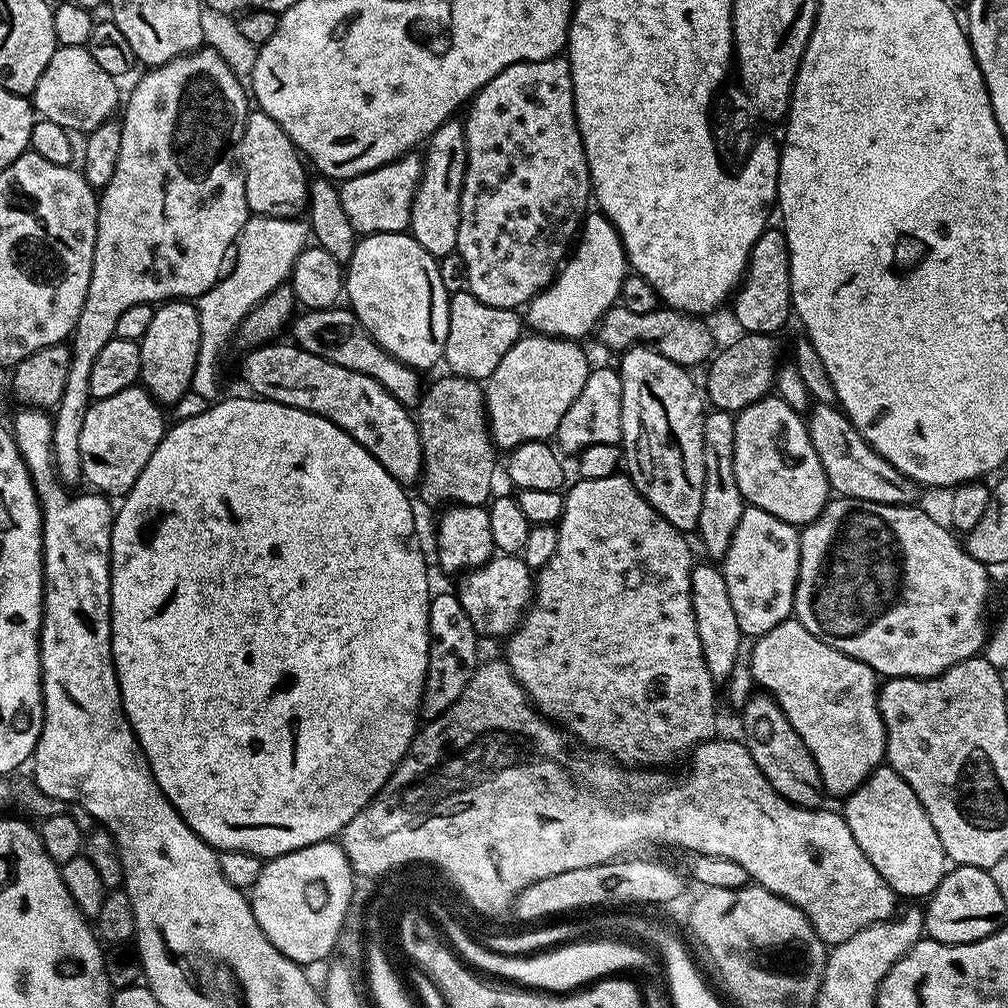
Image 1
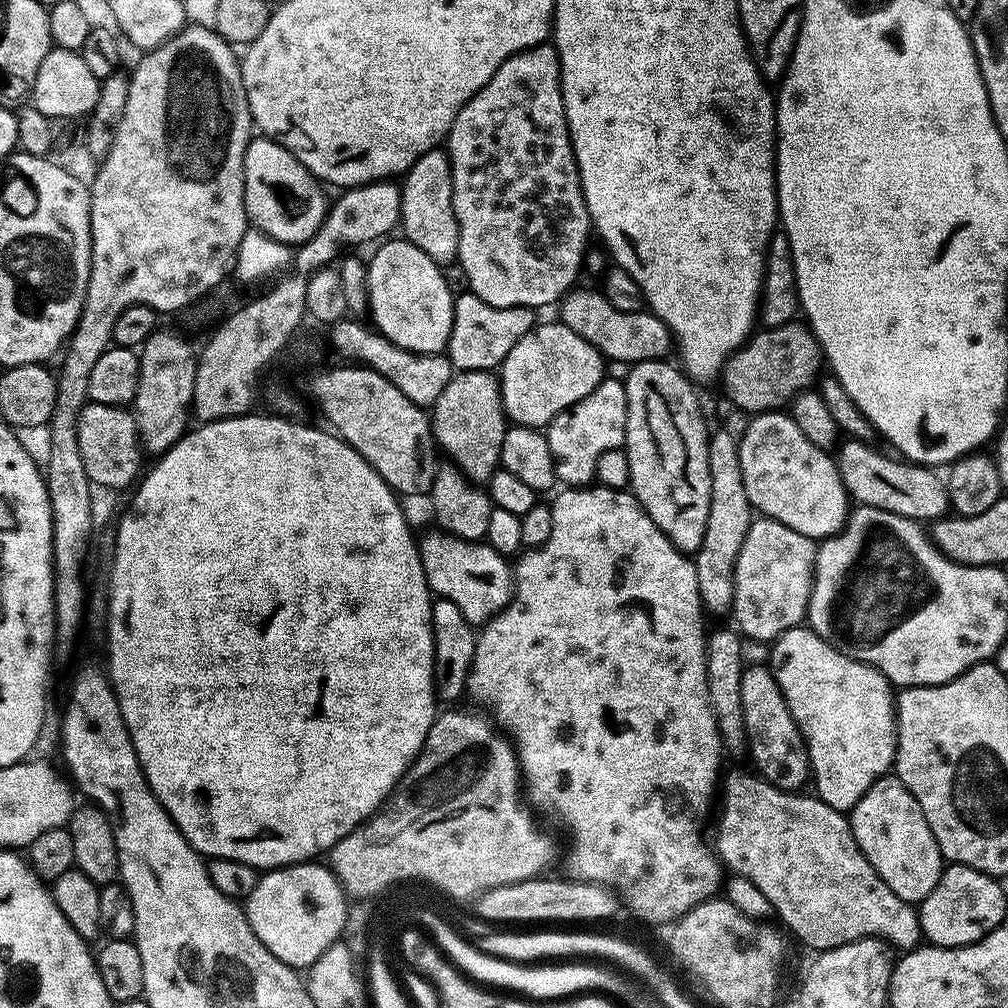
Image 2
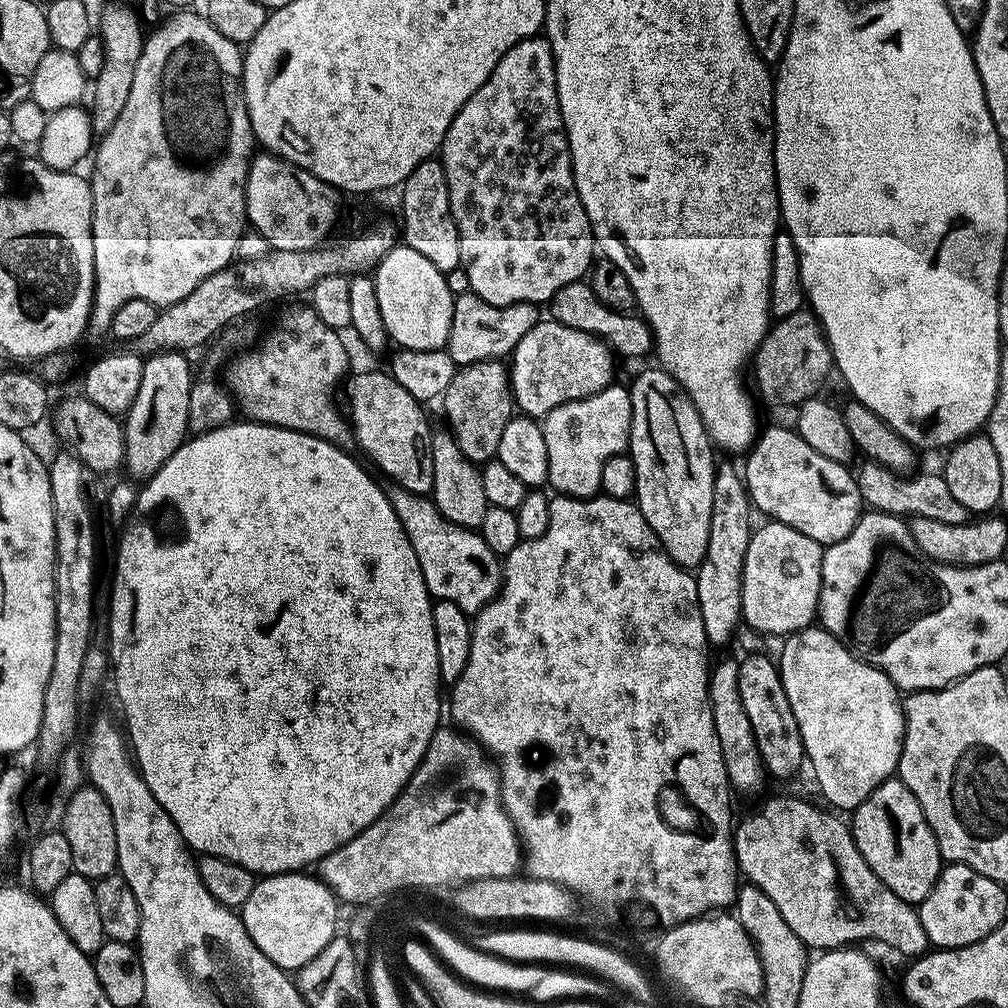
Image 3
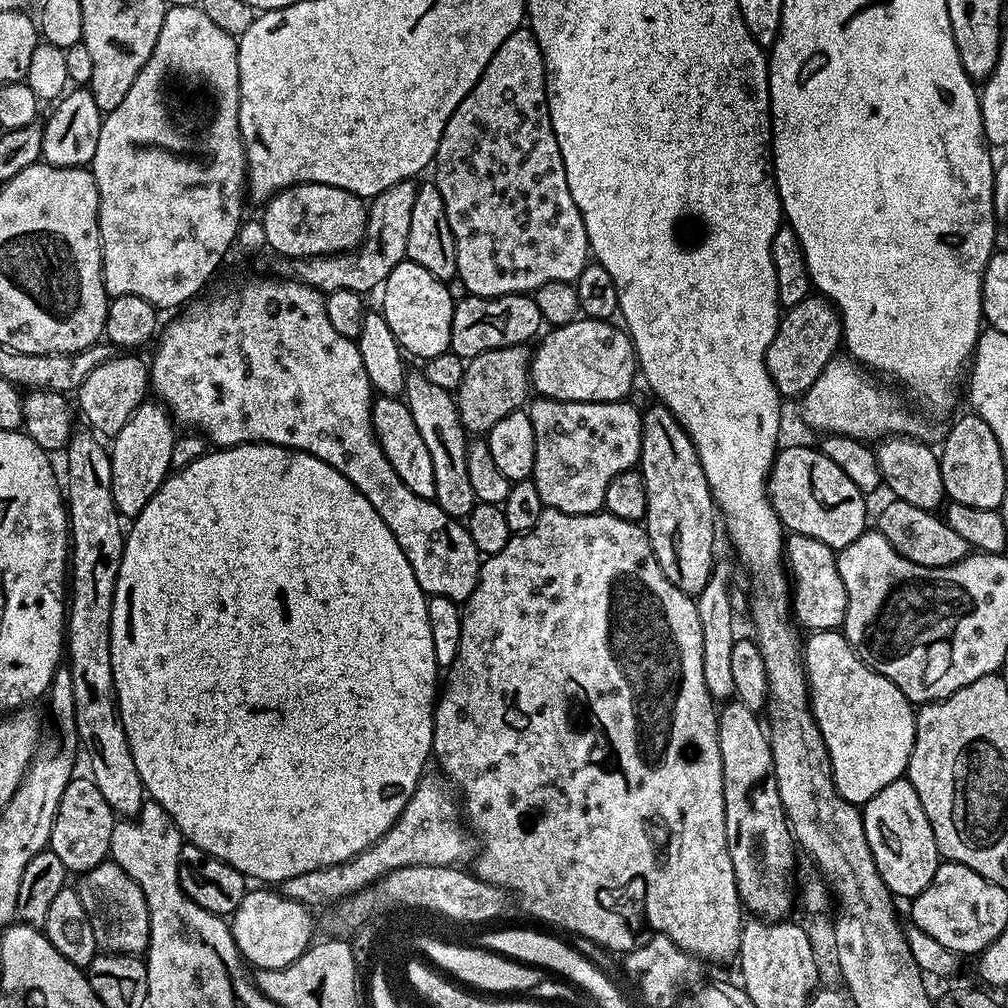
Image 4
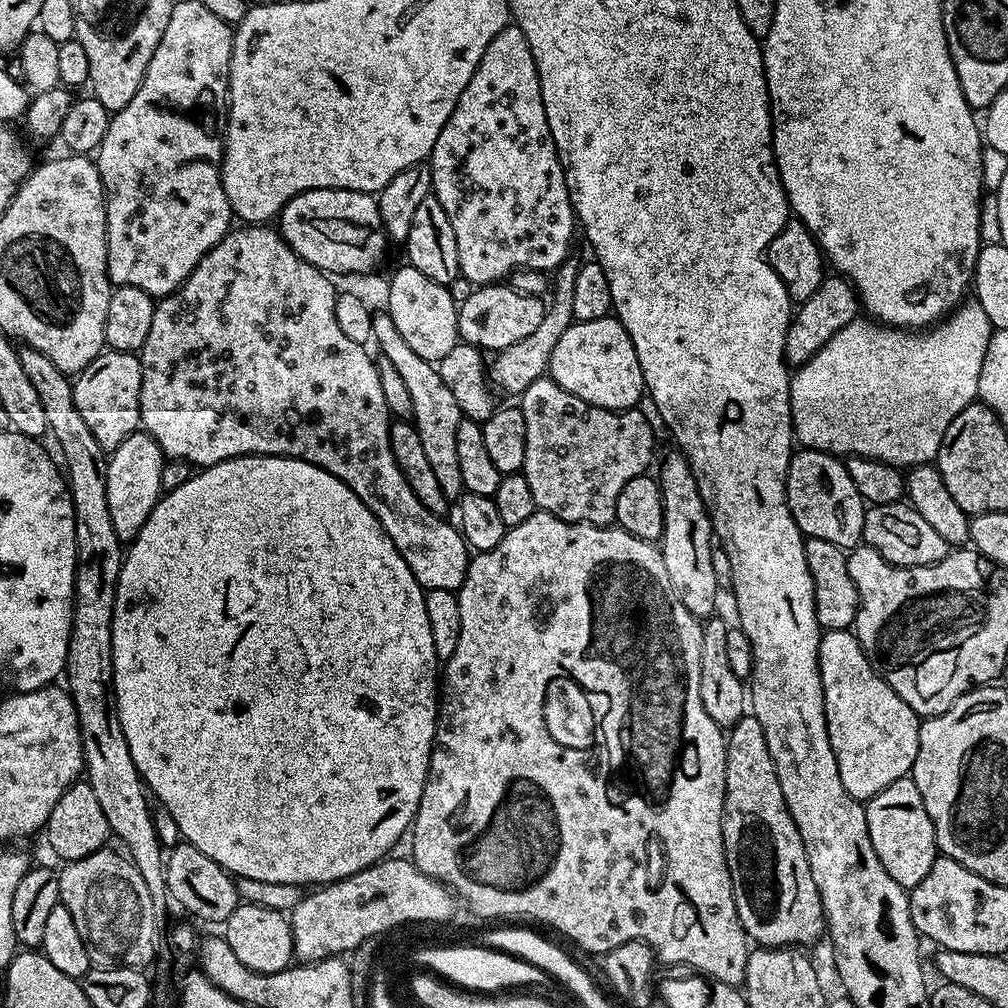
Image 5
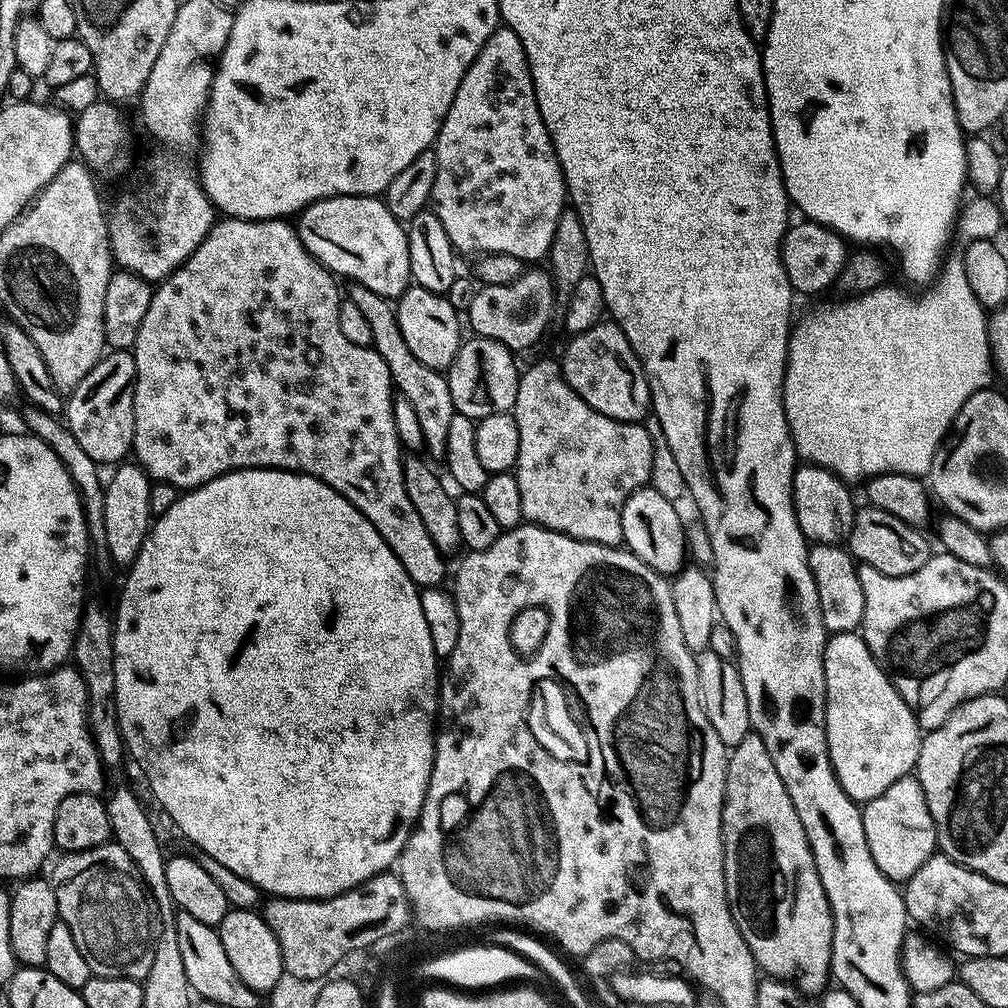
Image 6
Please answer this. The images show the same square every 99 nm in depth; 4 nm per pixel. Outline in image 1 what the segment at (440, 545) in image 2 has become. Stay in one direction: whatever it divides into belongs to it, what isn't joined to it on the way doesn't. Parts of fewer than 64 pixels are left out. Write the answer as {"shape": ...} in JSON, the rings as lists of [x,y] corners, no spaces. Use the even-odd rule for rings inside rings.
{"shape":[[[496,554],[480,568],[471,569],[459,577],[458,595],[462,610],[466,610],[477,637],[507,638],[520,627],[534,600],[534,572],[516,554]]]}

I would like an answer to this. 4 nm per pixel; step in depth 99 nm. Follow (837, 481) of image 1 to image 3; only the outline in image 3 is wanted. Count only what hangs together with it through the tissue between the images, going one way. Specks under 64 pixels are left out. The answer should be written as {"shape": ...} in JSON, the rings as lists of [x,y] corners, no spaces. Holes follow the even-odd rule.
{"shape":[[[865,463],[865,468],[858,472],[856,476],[856,485],[860,487],[860,499],[869,509],[892,516],[925,516],[926,518],[934,518],[934,522],[946,522],[950,526],[958,526],[959,524],[969,523],[970,513],[966,506],[962,506],[958,502],[958,498],[954,498],[954,494],[950,494],[950,486],[946,486],[943,475],[924,476],[921,480],[912,480],[916,478],[897,478],[895,473],[883,468],[878,463]]]}

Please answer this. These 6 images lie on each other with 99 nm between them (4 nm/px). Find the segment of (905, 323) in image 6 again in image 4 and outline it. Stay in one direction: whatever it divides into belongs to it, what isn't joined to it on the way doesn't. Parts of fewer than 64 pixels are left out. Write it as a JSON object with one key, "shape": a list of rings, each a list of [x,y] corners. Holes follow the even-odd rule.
{"shape":[[[833,358],[818,374],[818,382],[804,393],[804,420],[820,434],[849,436],[855,440],[876,442],[886,436],[923,437],[924,420],[915,416],[894,393],[871,380],[873,377],[851,358]]]}

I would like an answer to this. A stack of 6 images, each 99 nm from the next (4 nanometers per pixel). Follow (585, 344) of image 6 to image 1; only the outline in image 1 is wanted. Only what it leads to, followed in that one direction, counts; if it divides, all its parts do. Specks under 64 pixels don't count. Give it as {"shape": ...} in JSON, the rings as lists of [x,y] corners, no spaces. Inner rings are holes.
{"shape":[[[524,334],[510,350],[506,350],[506,358],[498,362],[498,370],[488,377],[484,402],[488,409],[488,426],[492,434],[492,443],[500,450],[511,450],[531,440],[551,441],[558,430],[558,422],[562,422],[562,414],[570,410],[574,398],[582,394],[582,386],[586,386],[586,378],[590,371],[588,356],[580,349],[575,340],[561,340],[558,336],[541,336]]]}

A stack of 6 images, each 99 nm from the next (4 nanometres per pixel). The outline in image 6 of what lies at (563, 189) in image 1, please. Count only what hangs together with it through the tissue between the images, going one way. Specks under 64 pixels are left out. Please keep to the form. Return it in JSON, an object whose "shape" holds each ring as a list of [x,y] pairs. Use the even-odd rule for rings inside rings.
{"shape":[[[506,26],[497,27],[492,37],[484,43],[482,50],[476,55],[475,62],[466,70],[466,74],[458,86],[458,94],[454,94],[454,102],[442,122],[440,133],[436,135],[434,151],[438,162],[438,174],[434,178],[430,208],[436,213],[438,222],[442,222],[442,226],[457,253],[464,255],[465,252],[468,256],[474,255],[475,252],[478,252],[477,254],[513,255],[514,258],[523,262],[543,261],[547,257],[550,242],[554,242],[554,230],[558,226],[558,218],[566,210],[564,171],[560,168],[552,139],[542,122],[542,114],[538,110],[538,102],[536,101],[536,91],[532,85],[532,75],[528,69],[528,59],[522,50],[522,42],[518,42],[518,34],[514,34],[514,30],[510,30]]]}

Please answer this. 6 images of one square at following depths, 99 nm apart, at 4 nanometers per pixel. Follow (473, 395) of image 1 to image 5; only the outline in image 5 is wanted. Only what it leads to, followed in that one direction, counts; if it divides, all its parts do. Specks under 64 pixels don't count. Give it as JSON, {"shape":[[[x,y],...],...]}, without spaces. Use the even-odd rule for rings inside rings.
{"shape":[[[569,258],[555,269],[554,283],[550,288],[552,304],[550,300],[544,309],[542,323],[531,332],[530,338],[521,338],[518,342],[499,349],[493,355],[496,356],[493,360],[491,357],[486,371],[493,389],[500,391],[501,388],[506,395],[516,398],[526,390],[526,386],[530,386],[530,382],[538,382],[538,378],[542,378],[547,373],[550,354],[554,354],[554,346],[558,346],[558,338],[562,338],[562,334],[566,334],[568,327],[574,323],[572,318],[574,314],[574,278],[578,267],[577,261],[574,262],[574,260]]]}

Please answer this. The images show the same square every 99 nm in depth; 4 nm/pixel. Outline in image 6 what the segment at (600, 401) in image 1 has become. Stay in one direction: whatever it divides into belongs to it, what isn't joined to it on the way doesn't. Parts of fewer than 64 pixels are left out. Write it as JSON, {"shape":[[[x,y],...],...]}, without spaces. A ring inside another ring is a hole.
{"shape":[[[540,360],[527,369],[521,371],[518,382],[518,394],[516,405],[512,408],[511,415],[516,417],[518,426],[518,458],[516,459],[515,474],[518,478],[518,490],[522,493],[522,514],[529,524],[541,524],[544,528],[558,530],[562,534],[570,534],[572,538],[579,540],[593,540],[599,544],[606,544],[611,548],[623,545],[624,535],[622,534],[622,506],[626,506],[626,498],[630,498],[632,492],[645,487],[652,476],[652,459],[656,452],[652,449],[652,436],[640,422],[629,422],[626,420],[615,420],[587,404],[574,389],[568,385],[564,377],[561,365],[552,360]]]}

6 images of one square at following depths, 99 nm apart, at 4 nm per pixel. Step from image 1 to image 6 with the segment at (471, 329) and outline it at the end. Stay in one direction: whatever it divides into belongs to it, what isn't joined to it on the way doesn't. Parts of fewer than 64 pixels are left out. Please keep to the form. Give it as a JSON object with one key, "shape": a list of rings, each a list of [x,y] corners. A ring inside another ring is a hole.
{"shape":[[[525,270],[521,276],[506,285],[487,285],[476,293],[466,313],[466,324],[477,336],[502,342],[513,350],[528,348],[544,336],[552,311],[556,308],[558,289],[549,273]]]}

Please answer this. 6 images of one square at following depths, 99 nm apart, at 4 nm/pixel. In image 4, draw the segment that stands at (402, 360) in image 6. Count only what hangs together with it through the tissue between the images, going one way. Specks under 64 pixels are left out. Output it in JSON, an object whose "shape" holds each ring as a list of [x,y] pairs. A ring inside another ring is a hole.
{"shape":[[[412,374],[407,377],[402,396],[414,418],[414,426],[418,426],[418,434],[422,434],[422,442],[426,442],[426,450],[430,450],[436,505],[451,516],[468,517],[478,501],[466,474],[466,450],[470,440],[456,409],[455,395],[442,386],[434,386],[434,382],[427,380],[423,374]]]}

